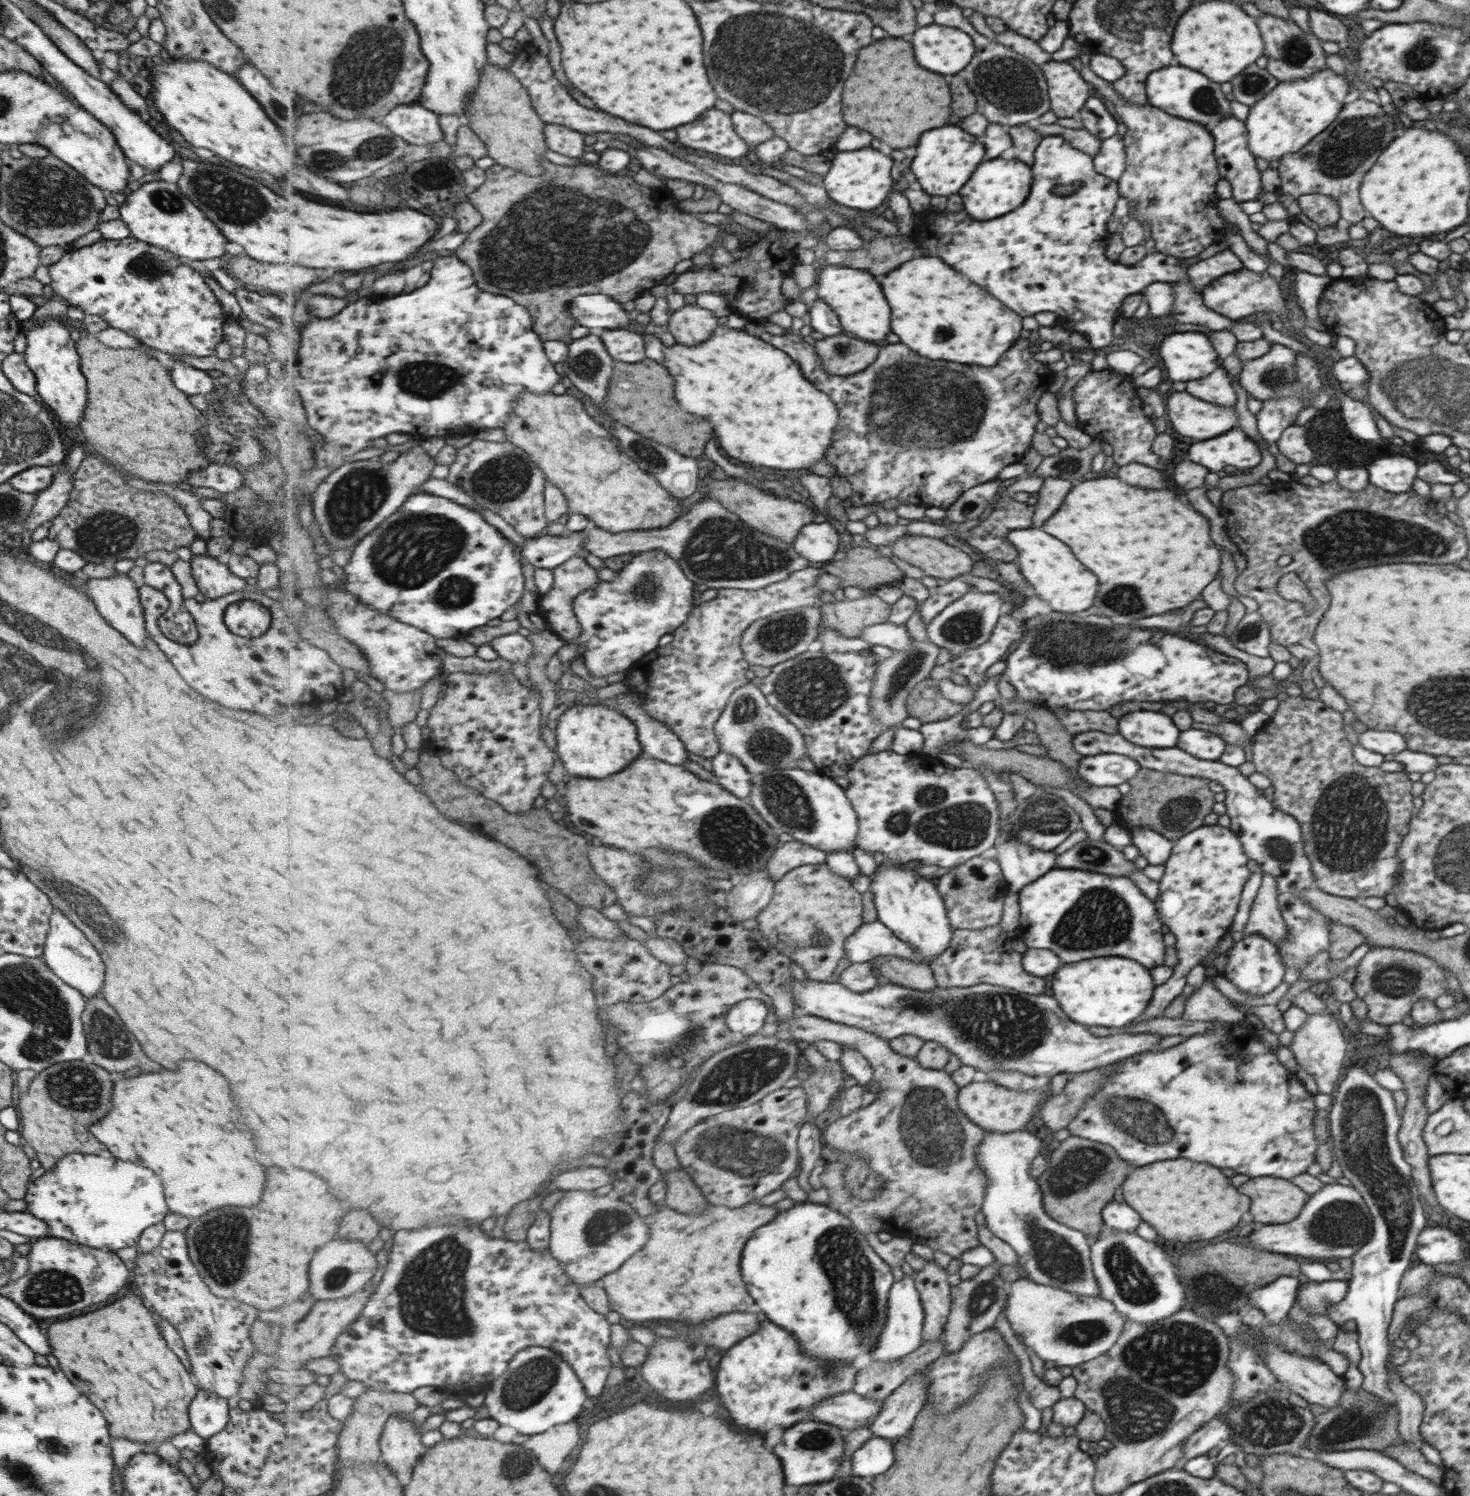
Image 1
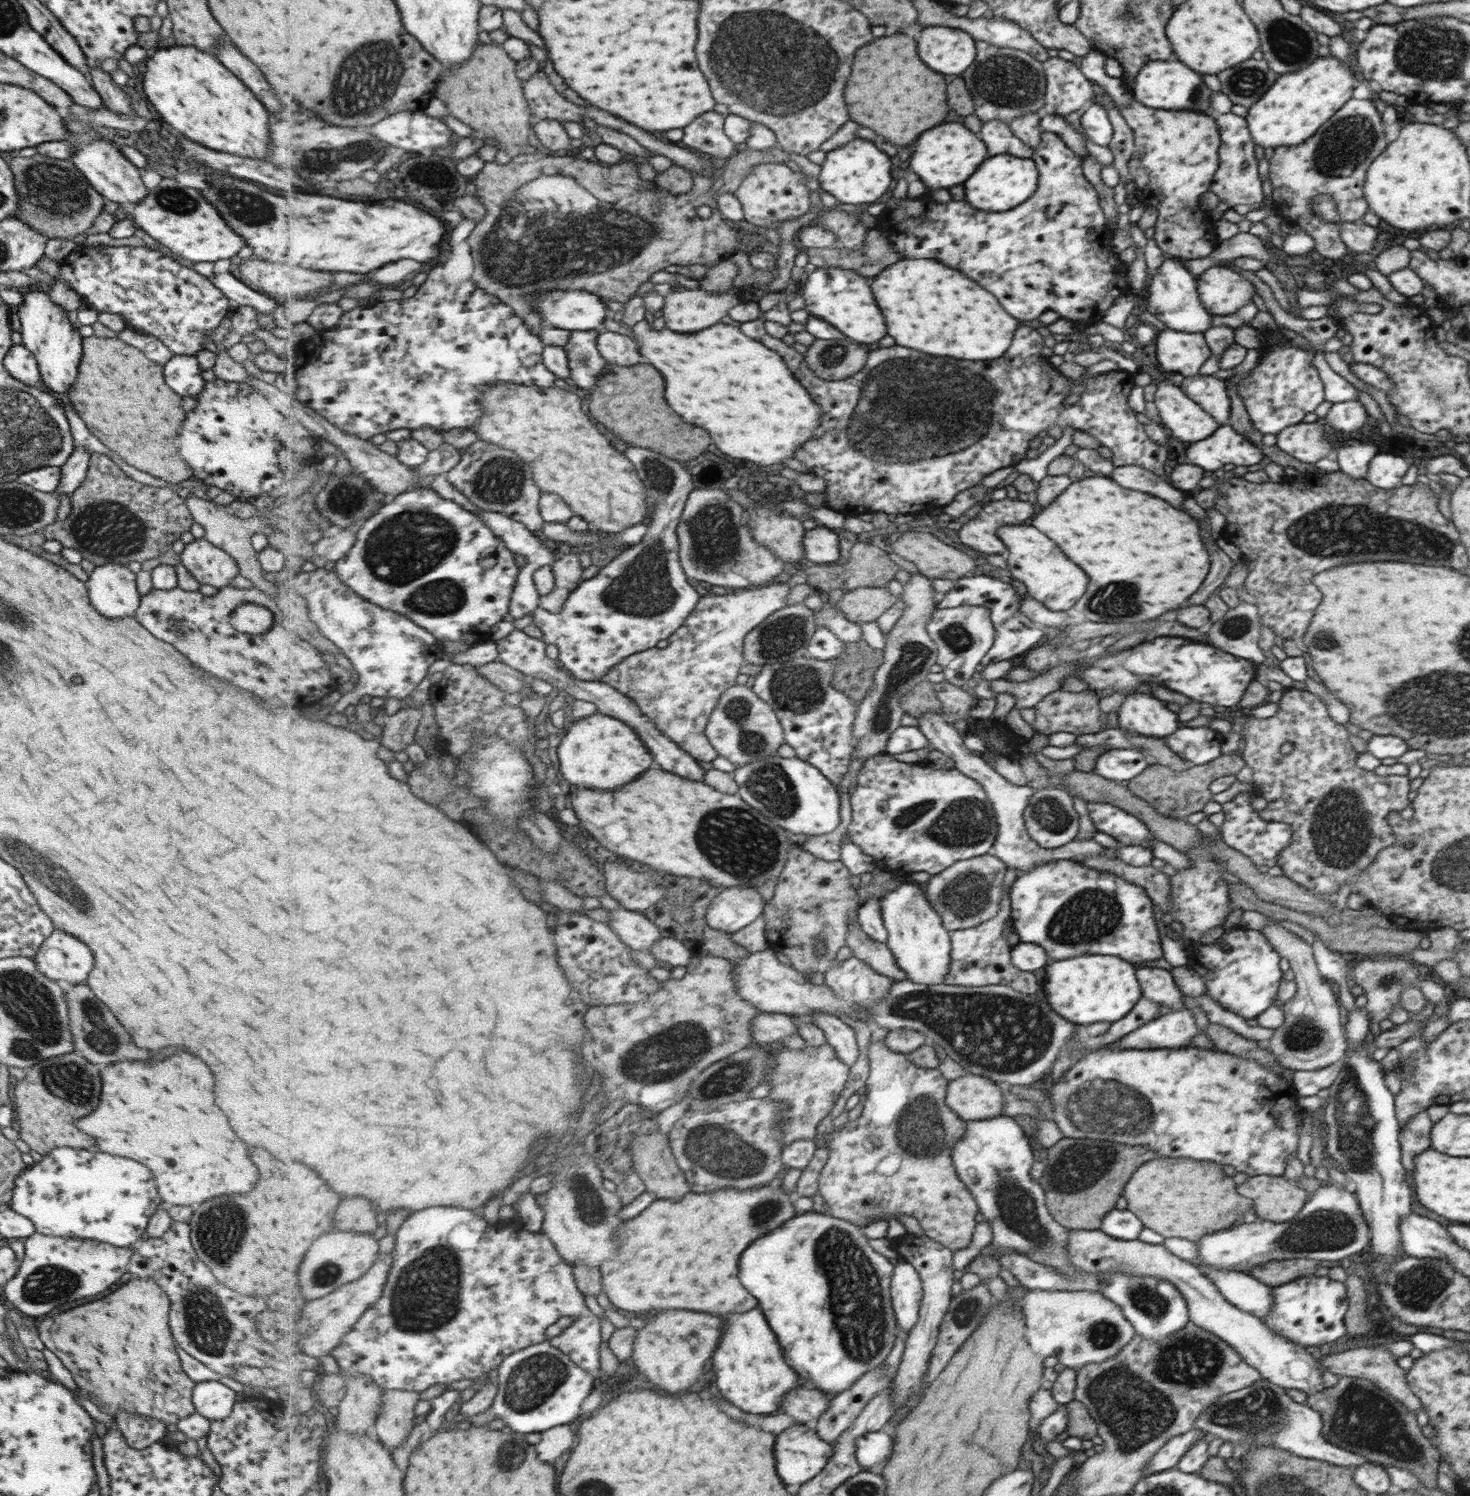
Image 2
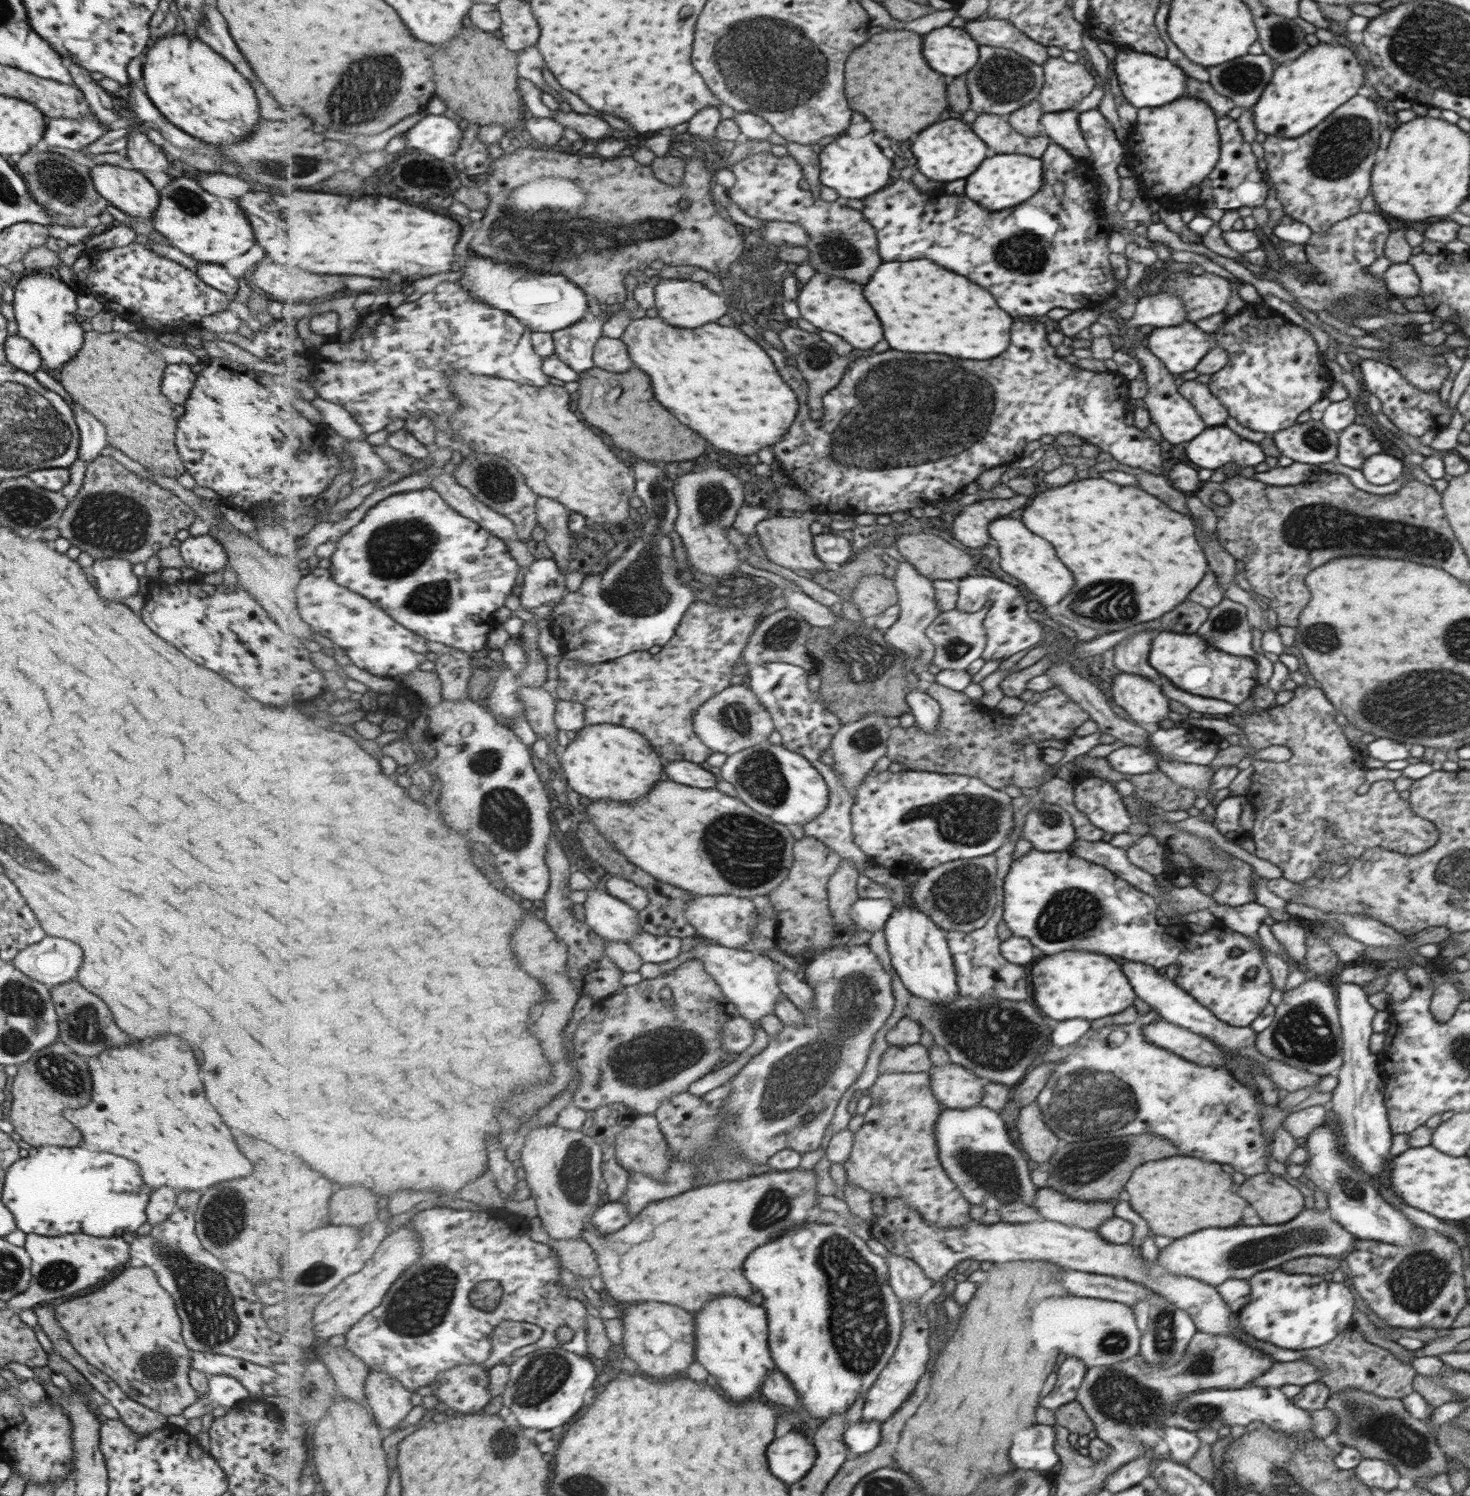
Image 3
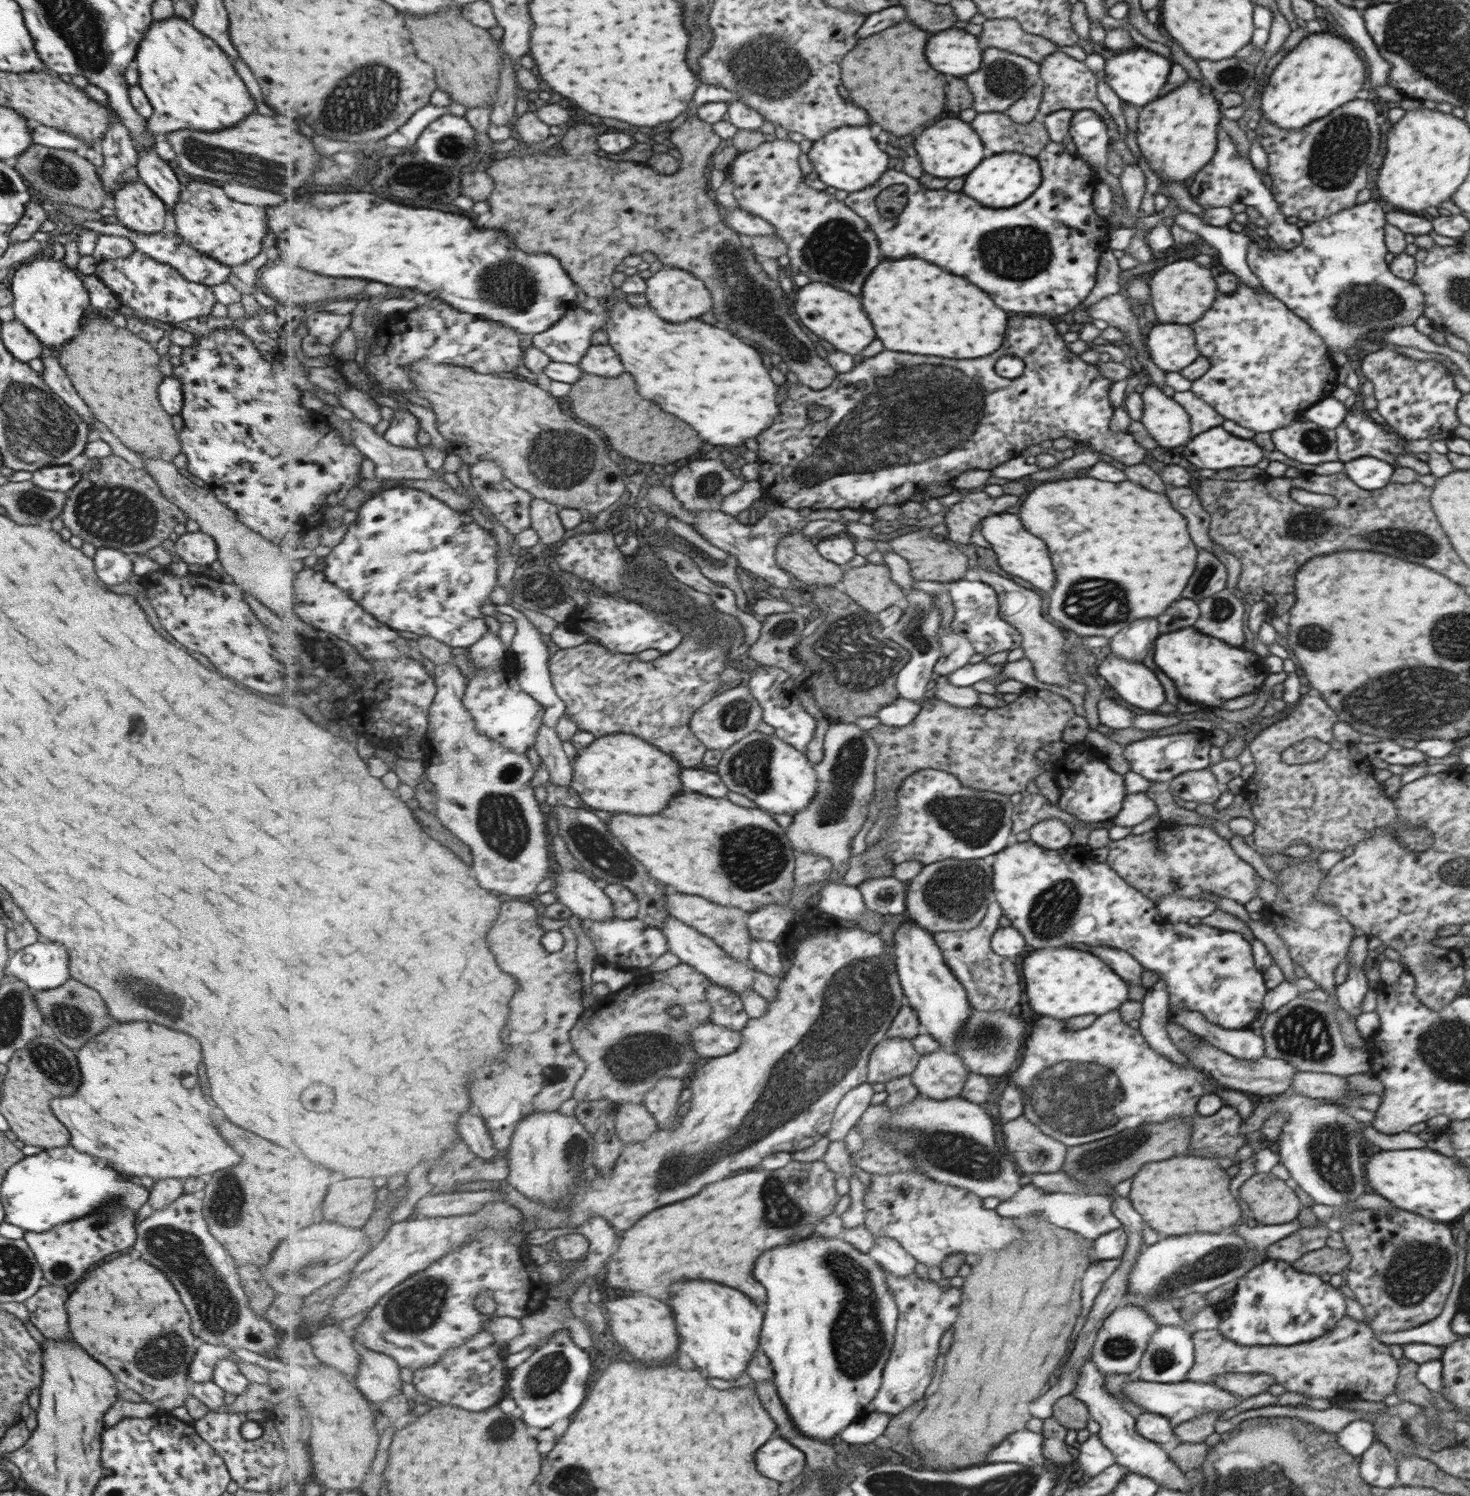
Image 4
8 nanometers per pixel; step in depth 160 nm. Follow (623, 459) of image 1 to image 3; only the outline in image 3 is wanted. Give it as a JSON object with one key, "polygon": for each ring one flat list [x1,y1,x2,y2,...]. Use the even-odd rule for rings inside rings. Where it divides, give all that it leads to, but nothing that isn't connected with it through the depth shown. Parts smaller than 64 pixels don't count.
{"polygon":[[469,372,452,380,451,393,461,400,461,410,449,421,450,428,469,445,472,454,485,452,505,458,521,470,533,492,539,492,539,498,557,500,594,522,613,526,630,521,629,498,635,492,635,476,605,440,571,410,571,396,565,388,523,385]]}

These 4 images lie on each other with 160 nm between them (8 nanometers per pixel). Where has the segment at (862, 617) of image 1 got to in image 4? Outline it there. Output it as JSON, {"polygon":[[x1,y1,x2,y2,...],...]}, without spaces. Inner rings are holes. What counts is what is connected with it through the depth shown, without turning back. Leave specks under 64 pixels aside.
{"polygon":[[867,563,859,568,845,571,844,580,841,582,843,590,851,595,863,608,877,614,891,605,901,604,906,593,904,588,893,581,890,569,886,564]]}

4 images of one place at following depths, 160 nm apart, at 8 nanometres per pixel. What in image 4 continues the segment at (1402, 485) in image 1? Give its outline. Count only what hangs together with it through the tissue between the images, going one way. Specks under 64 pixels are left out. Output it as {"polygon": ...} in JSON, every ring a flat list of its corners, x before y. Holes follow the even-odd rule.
{"polygon":[[1359,456,1355,460,1343,463,1345,475,1365,491,1384,489,1394,469,1393,466,1369,456]]}

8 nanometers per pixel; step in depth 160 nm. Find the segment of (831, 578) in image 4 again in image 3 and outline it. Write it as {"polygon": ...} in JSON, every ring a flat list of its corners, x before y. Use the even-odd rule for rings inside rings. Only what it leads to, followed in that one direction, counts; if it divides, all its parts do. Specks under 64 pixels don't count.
{"polygon":[[809,510,801,516,787,517,784,514,783,516,771,516,758,522,755,529,765,547,766,556,776,565,791,571,807,570,814,573,829,569,830,566,823,563,816,553,814,535,811,534,811,524,815,520,817,520,817,513]]}

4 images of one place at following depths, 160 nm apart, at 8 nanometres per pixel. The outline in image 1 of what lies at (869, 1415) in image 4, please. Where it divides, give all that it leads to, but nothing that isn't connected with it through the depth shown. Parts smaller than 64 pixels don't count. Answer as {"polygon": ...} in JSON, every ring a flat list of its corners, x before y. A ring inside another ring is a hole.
{"polygon":[[873,1437,853,1455,853,1470,868,1480,887,1472,896,1461,894,1442,888,1438]]}

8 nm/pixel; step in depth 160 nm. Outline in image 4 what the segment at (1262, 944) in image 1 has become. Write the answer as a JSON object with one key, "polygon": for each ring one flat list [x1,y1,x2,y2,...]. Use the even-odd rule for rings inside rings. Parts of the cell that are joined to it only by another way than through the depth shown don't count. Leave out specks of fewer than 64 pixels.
{"polygon":[[1030,840,1014,842,1001,852,996,852,992,862,992,869,993,892,996,893,994,901,1004,910,1004,916,1009,920,1010,926,1023,936,1024,942,1027,942,1029,946,1033,946,1033,948,1055,948,1055,946,1069,946,1069,944,1089,944,1089,946,1107,946,1107,948,1127,952,1144,966,1145,971,1156,973,1162,978,1163,984,1165,984,1165,992,1167,992,1168,1010,1169,1008,1187,1008,1200,1012,1205,1020,1208,1020,1211,1024,1220,1025,1221,1028,1243,1029,1243,1026,1247,1026,1249,1022,1252,1022,1255,1014,1262,1010,1261,1000,1265,996,1263,976,1255,970,1255,966,1253,966,1254,958,1251,958,1251,950,1249,950,1250,943,1245,942,1240,933,1225,931,1208,925,1203,926,1201,923,1196,926,1189,926,1189,924,1183,922,1165,923,1165,926,1159,926,1157,922,1153,922,1153,902,1148,897,1145,897,1139,889,1125,881,1111,865,1097,860,1097,856,1093,856,1092,850,1084,851,1081,846,1068,846,1063,850,1052,851,1041,848,1040,845,1036,845]]}

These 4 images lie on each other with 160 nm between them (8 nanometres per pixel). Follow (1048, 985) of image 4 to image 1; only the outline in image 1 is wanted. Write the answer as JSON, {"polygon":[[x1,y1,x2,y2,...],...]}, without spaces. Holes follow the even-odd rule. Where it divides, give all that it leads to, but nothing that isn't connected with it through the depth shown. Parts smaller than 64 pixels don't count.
{"polygon":[[1097,958,1097,960,1081,960,1077,964,1063,964,1061,972,1051,976,1051,992,1061,1000,1061,1008,1077,1020,1077,1024,1085,1026,1113,1027,1116,1030,1125,1026,1145,1010,1151,993,1156,987,1149,970,1141,964,1127,958]]}

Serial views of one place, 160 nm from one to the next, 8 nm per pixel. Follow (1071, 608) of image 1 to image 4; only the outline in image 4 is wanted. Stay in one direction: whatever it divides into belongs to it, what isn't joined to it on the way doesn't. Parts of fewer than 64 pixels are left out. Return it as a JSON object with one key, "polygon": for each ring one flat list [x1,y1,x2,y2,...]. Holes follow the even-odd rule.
{"polygon":[[1015,514,989,516,989,520,985,520,985,524,981,524,981,536,989,542,991,550,995,552,995,560,991,560,991,562,997,562,1001,570,1005,570,1017,578,1023,578,1023,581,1031,582,1033,586,1041,588,1041,590,1049,590,1055,584,1055,576,1053,576,1053,568,1051,568,1045,544,1039,538,1025,532]]}

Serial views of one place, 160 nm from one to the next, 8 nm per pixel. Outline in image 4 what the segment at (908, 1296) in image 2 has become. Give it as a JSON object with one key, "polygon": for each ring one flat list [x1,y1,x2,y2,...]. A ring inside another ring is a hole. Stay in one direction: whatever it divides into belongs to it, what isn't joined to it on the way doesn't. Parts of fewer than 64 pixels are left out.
{"polygon":[[891,1237,874,1238,874,1245,867,1253,878,1263,898,1277,906,1277,915,1272,917,1259,903,1248,903,1245]]}

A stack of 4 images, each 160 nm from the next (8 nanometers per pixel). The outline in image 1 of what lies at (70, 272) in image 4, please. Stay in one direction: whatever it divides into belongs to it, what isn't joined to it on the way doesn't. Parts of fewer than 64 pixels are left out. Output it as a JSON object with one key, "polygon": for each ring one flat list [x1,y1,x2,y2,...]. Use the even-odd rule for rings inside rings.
{"polygon":[[47,317,41,324,33,321,21,322,21,332,26,338,24,361,36,379,36,394,43,406,55,414,57,422,67,430,79,422,85,408,85,378,79,372,79,357,75,342,65,323,59,319]]}

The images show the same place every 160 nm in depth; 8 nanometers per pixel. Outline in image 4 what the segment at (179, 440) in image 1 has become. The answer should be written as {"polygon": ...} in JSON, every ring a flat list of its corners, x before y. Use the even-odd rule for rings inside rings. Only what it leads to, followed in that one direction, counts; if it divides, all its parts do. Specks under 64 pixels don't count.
{"polygon":[[91,313,81,321,73,340,60,346,57,358,91,414,129,451,163,462,171,462,180,454,180,442,171,428,171,420,157,402,157,384,161,382,157,370,159,356,149,342,137,338,126,328,115,328,105,313]]}

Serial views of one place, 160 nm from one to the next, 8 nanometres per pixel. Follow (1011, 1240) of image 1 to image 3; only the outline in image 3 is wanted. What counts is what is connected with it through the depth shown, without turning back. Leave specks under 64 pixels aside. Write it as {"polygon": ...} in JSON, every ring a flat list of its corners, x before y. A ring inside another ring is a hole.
{"polygon":[[981,1105,964,1109,944,1107,935,1133,940,1163,971,1206,983,1204,986,1210,995,1209,1003,1222,1044,1220,1032,1206,1038,1188,1029,1182,1027,1162,1009,1142,1005,1124,993,1109]]}

